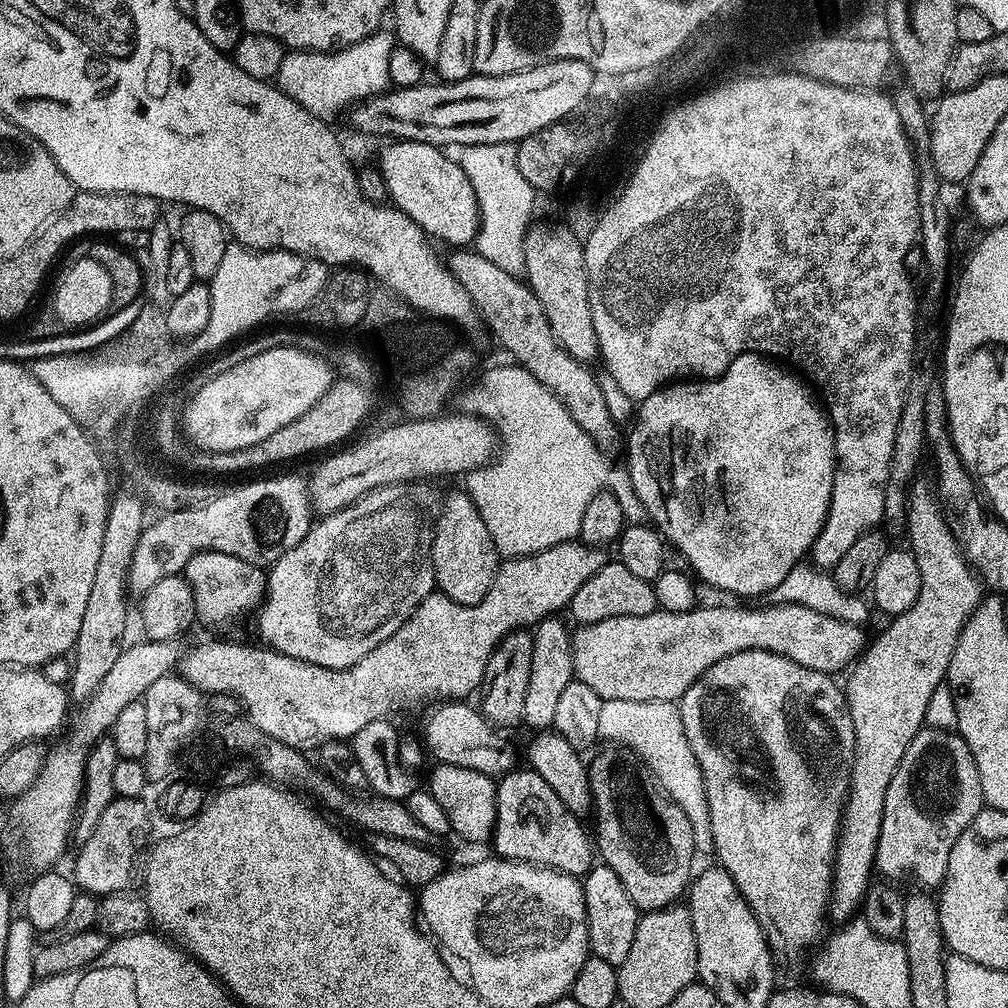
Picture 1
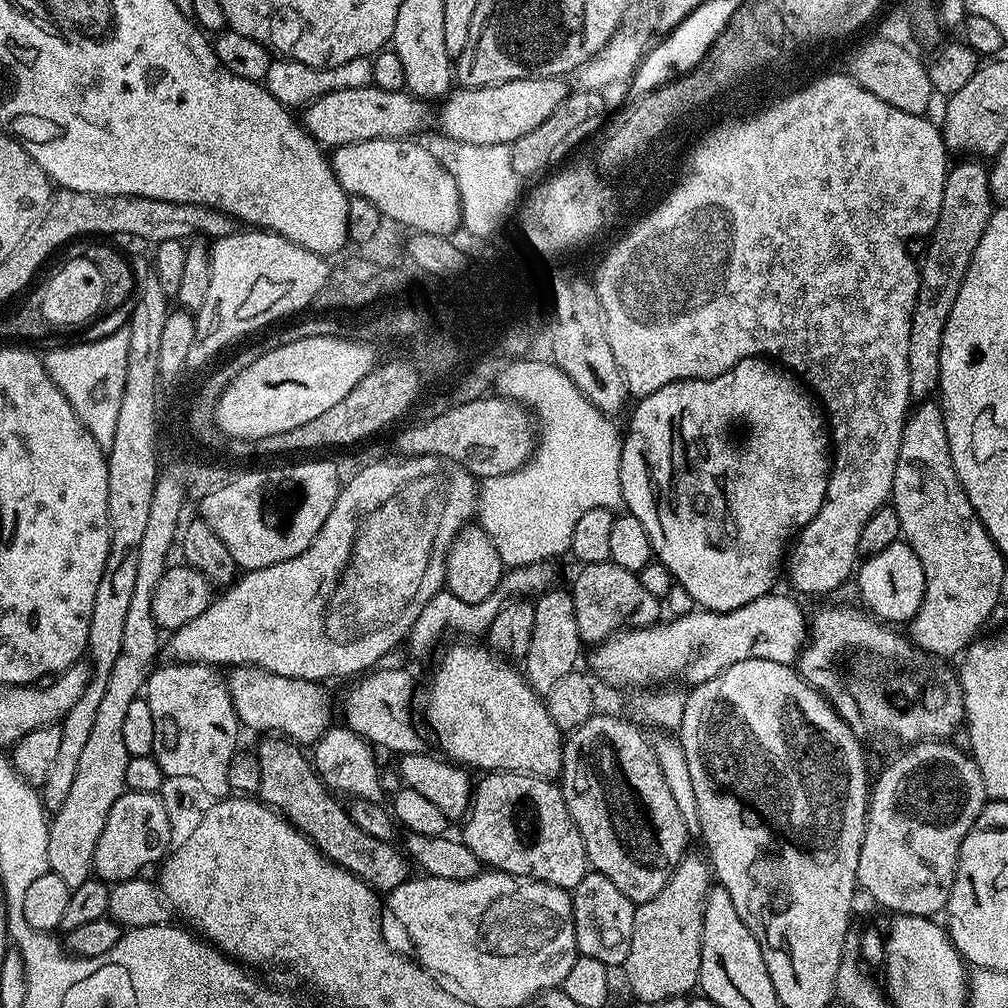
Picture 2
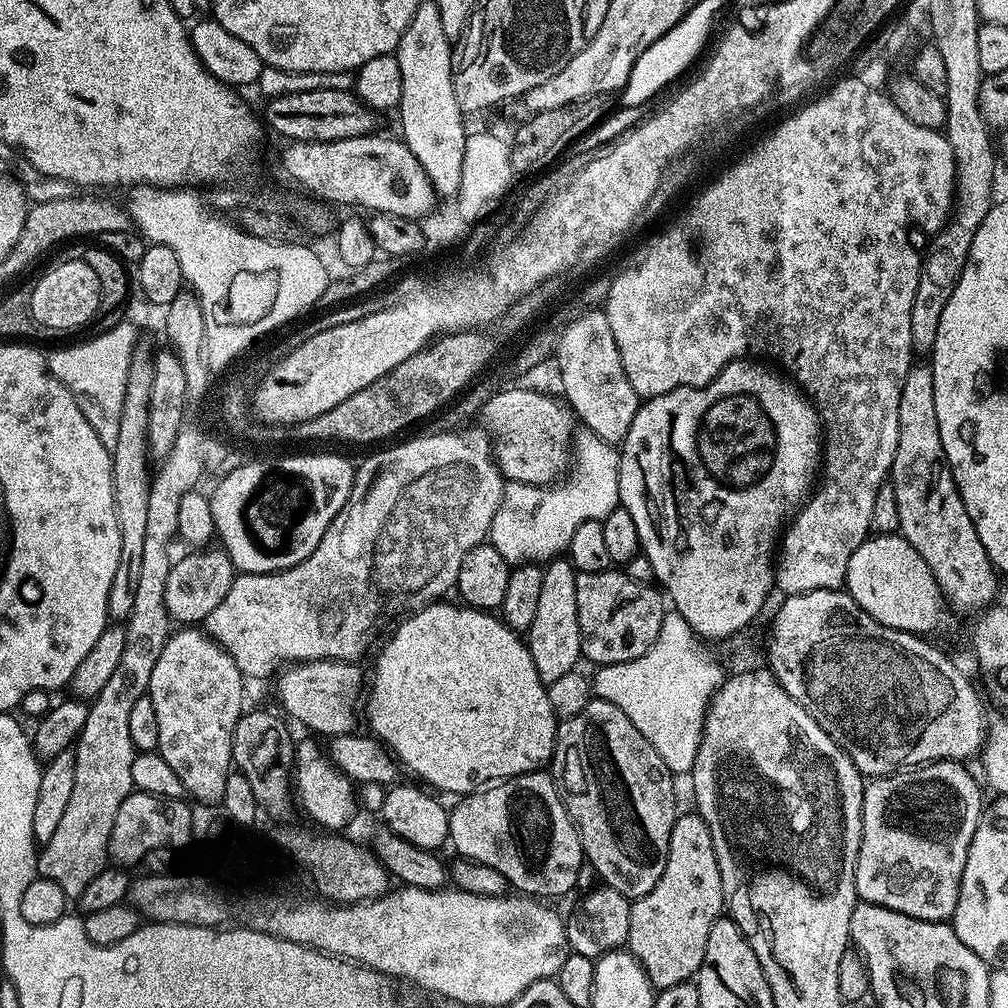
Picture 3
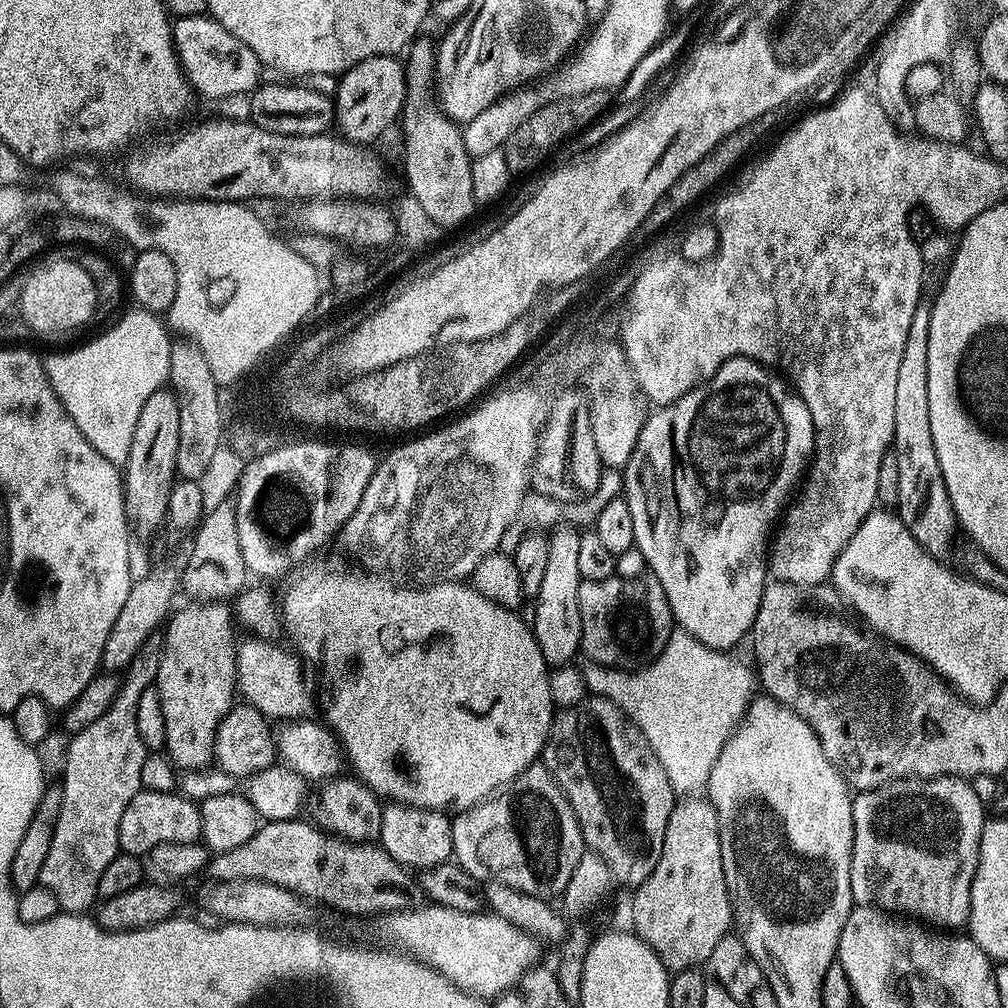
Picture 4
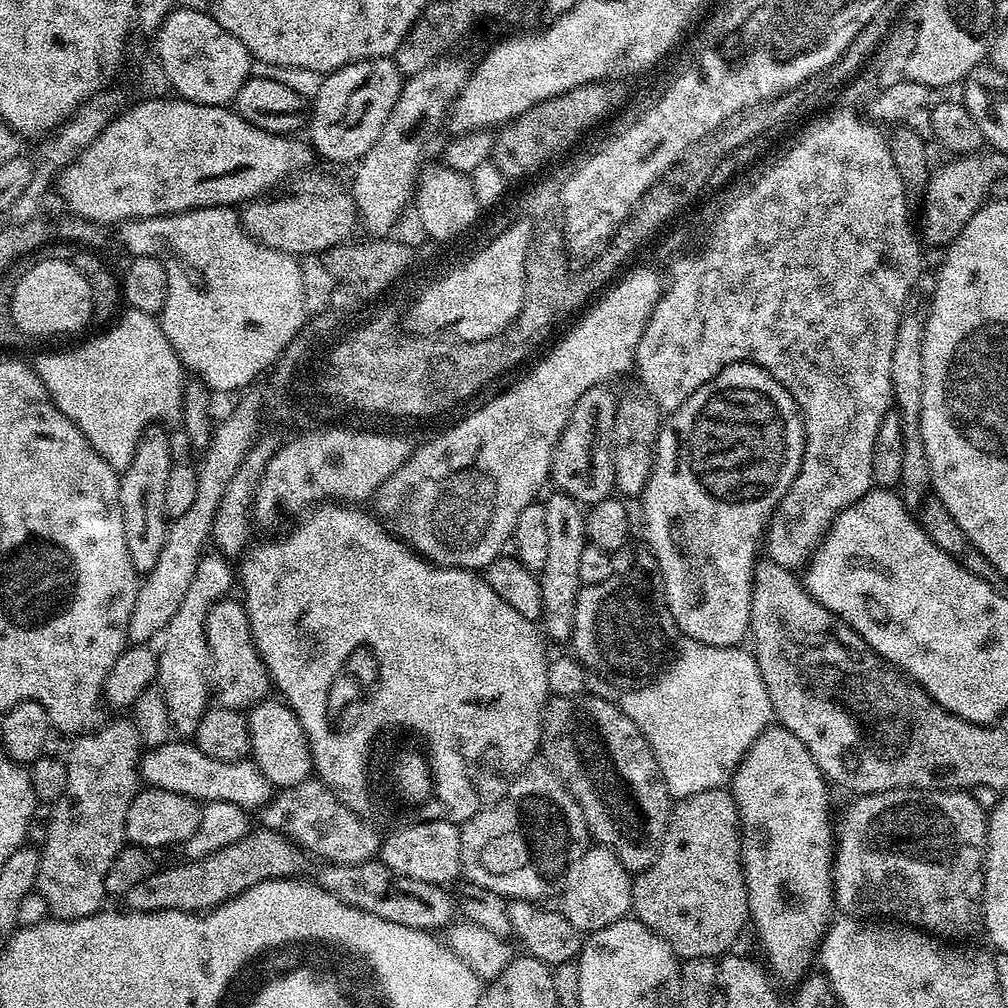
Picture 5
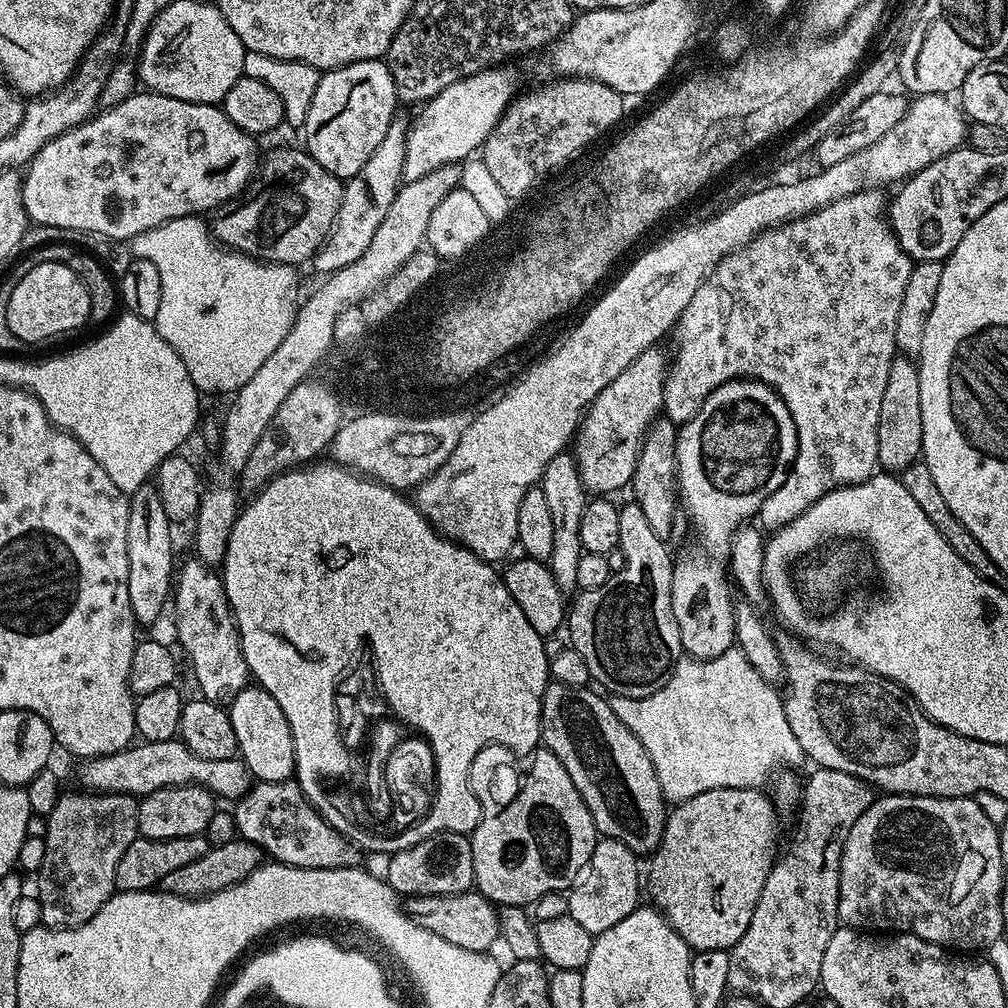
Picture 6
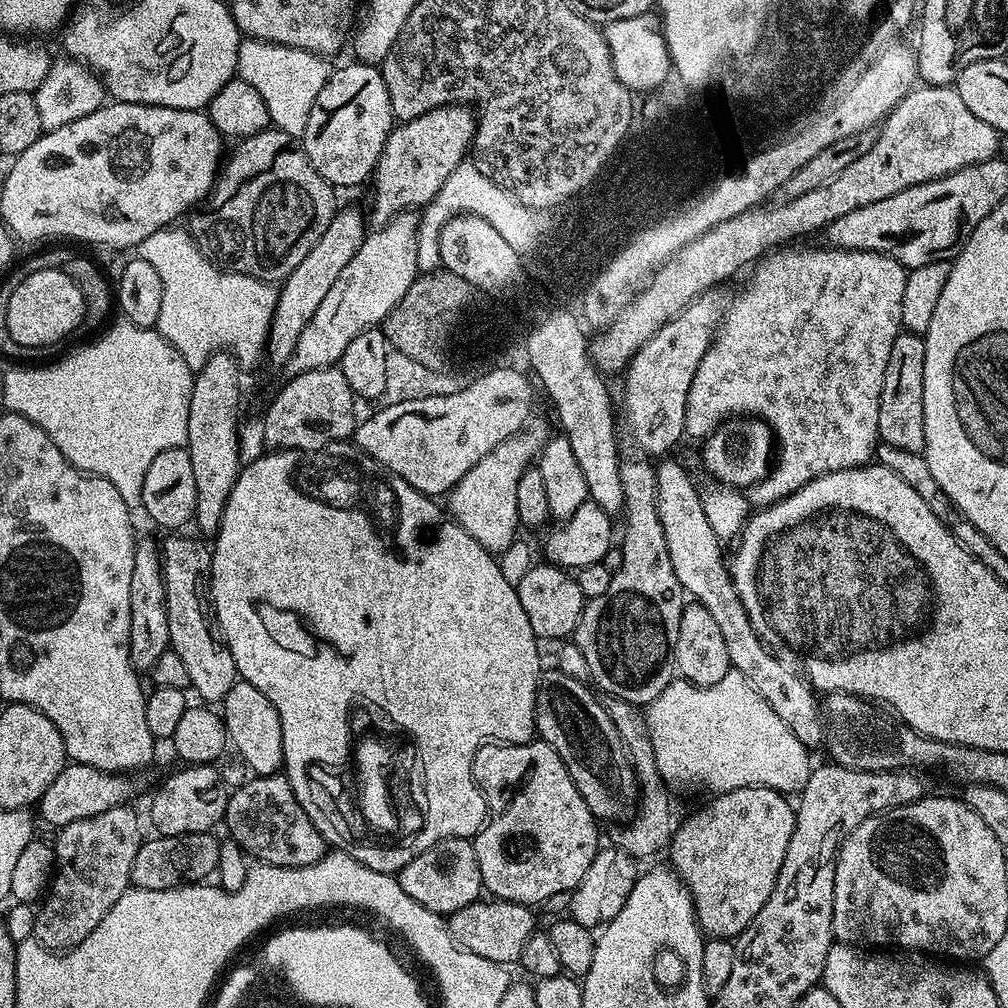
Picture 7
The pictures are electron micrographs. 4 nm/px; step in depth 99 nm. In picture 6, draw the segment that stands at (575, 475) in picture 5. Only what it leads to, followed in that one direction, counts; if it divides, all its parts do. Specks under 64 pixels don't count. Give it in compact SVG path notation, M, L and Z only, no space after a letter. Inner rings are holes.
M653 346L638 354L638 358L634 358L634 362L630 362L630 366L626 366L626 370L622 370L622 374L618 374L618 378L610 382L610 386L606 386L592 399L592 403L583 413L574 437L574 457L580 481L589 493L612 494L608 492L616 492L619 488L627 489L632 483L644 438L656 423L664 406L664 378L668 374L670 360L669 357L664 357L660 350L659 347Z

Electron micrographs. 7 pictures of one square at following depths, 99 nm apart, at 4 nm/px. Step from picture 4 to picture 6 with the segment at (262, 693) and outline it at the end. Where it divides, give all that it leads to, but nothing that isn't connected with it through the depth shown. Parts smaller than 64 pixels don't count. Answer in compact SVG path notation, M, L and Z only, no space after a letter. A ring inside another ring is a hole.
M189 558L184 565L179 565L174 576L174 604L176 600L176 636L180 639L181 653L188 652L188 660L192 663L192 676L200 687L199 695L205 700L221 706L227 705L244 688L249 687L250 673L246 666L246 658L242 658L240 635L236 629L236 620L232 617L232 607L224 593L224 582L216 576L211 567L203 560Z

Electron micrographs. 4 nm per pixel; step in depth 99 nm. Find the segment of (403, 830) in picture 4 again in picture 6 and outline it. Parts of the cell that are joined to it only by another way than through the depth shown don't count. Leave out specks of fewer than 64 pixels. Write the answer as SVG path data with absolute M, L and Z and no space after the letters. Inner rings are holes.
M436 832L406 850L391 853L387 860L386 883L401 897L462 894L469 891L474 884L472 841L463 832Z

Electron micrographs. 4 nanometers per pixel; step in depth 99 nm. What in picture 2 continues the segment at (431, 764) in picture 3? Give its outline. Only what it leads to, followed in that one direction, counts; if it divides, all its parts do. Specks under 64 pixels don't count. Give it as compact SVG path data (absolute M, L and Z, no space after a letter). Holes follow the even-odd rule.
M460 642L464 644L452 644L445 650L444 656L436 664L436 669L432 672L432 685L428 688L428 697L424 700L424 716L428 719L428 724L432 727L432 732L436 735L436 744L441 748L439 751L451 763L459 764L469 770L481 768L481 773L490 772L526 772L530 776L543 776L545 778L556 778L564 771L564 740L559 728L554 726L554 722L548 713L547 703L542 699L541 693L535 692L529 686L528 681L521 669L515 663L501 658L497 653L489 650L480 642Z

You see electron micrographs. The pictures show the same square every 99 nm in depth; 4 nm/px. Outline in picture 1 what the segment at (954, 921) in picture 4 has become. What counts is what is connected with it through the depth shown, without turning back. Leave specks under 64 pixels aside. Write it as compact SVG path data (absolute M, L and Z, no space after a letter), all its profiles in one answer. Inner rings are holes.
M927 726L920 729L920 732L906 746L906 754L902 754L902 762L898 762L898 770L894 770L894 778L890 778L890 786L886 790L886 806L882 814L882 830L878 834L878 846L876 847L875 871L880 872L889 881L904 880L909 876L912 880L917 880L919 887L924 890L936 890L944 883L946 866L950 862L950 850L954 850L954 842L958 842L958 834L970 826L970 822L980 813L981 808L985 807L984 795L982 794L982 782L978 778L978 766L972 757L970 746L955 731L944 731L942 729L929 728Z

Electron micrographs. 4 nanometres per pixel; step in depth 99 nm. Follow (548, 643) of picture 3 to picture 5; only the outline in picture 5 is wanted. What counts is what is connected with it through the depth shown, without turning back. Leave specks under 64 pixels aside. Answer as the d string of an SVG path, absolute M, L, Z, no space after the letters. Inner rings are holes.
M553 491L551 495L549 500L543 501L548 527L548 556L546 566L538 573L542 590L542 632L549 641L568 642L572 639L576 599L582 587L578 566L581 565L582 552L586 545L584 531L586 512L579 500L570 498L564 492Z

